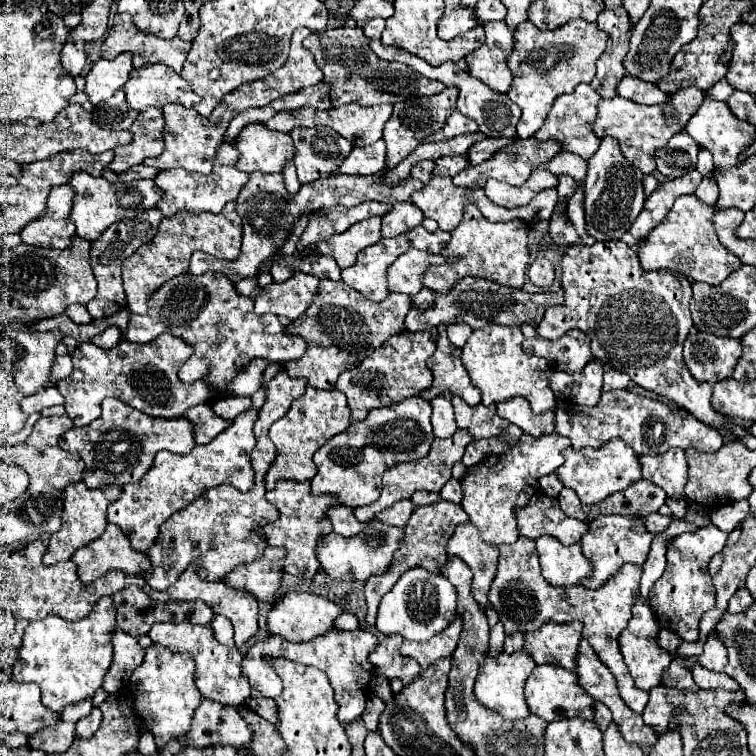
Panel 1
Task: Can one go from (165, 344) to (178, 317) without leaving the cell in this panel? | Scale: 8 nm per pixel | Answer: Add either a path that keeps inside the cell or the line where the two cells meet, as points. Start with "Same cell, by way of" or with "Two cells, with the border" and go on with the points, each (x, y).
Two cells, with the border (126, 340), (134, 343), (149, 343), (160, 335), (172, 334), (193, 345), (193, 355), (179, 369), (178, 377), (181, 381)

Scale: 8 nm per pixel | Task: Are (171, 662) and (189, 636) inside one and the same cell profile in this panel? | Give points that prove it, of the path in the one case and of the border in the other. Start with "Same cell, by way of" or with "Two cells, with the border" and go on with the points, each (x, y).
Two cells, with the border (153, 644), (161, 645), (175, 652), (189, 653), (192, 656), (196, 666), (196, 685), (203, 698)

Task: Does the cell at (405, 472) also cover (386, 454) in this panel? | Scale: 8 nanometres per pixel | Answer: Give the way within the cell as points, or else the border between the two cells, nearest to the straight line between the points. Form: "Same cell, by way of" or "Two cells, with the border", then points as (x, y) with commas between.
Two cells, with the border (353, 508), (363, 507), (364, 505), (376, 502), (383, 487), (383, 474), (394, 465), (403, 462), (419, 461), (427, 457), (432, 441), (435, 438)

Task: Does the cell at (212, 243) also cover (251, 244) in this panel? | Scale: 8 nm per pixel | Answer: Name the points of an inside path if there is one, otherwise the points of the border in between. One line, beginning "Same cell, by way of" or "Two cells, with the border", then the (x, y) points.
Two cells, with the border (190, 260), (193, 252), (203, 251), (205, 254), (226, 260), (227, 262), (235, 261), (240, 254), (242, 244), (242, 222), (240, 217)

